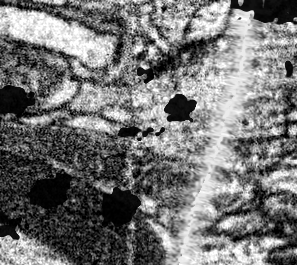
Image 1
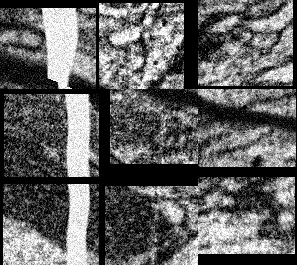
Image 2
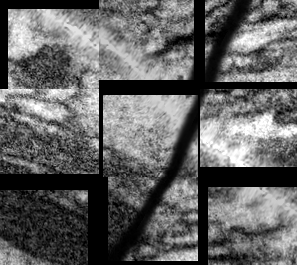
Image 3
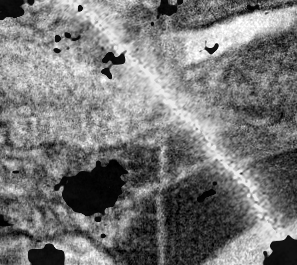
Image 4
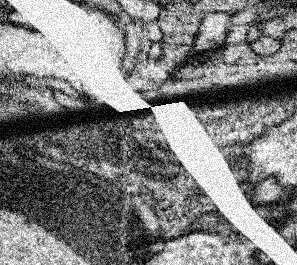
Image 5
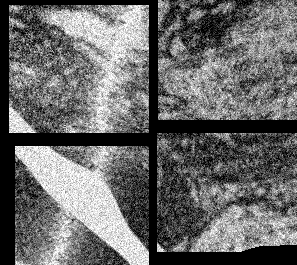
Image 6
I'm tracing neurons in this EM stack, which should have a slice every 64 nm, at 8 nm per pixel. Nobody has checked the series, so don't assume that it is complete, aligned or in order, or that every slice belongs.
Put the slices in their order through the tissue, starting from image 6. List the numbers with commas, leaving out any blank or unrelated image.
6, 4, 1, 5, 2, 3

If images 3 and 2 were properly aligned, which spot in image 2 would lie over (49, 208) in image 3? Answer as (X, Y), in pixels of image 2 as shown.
(30, 158)

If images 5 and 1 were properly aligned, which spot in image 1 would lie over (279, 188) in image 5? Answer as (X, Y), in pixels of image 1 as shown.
(272, 210)

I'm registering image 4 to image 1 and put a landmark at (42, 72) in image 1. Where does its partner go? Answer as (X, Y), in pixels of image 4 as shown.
(257, 70)

